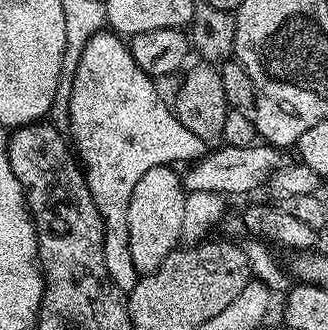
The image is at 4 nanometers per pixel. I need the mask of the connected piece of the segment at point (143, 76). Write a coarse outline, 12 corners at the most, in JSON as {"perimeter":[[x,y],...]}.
{"perimeter":[[119,34],[70,85],[72,145],[116,287],[140,274],[128,205],[152,167],[193,163],[185,129]]}

